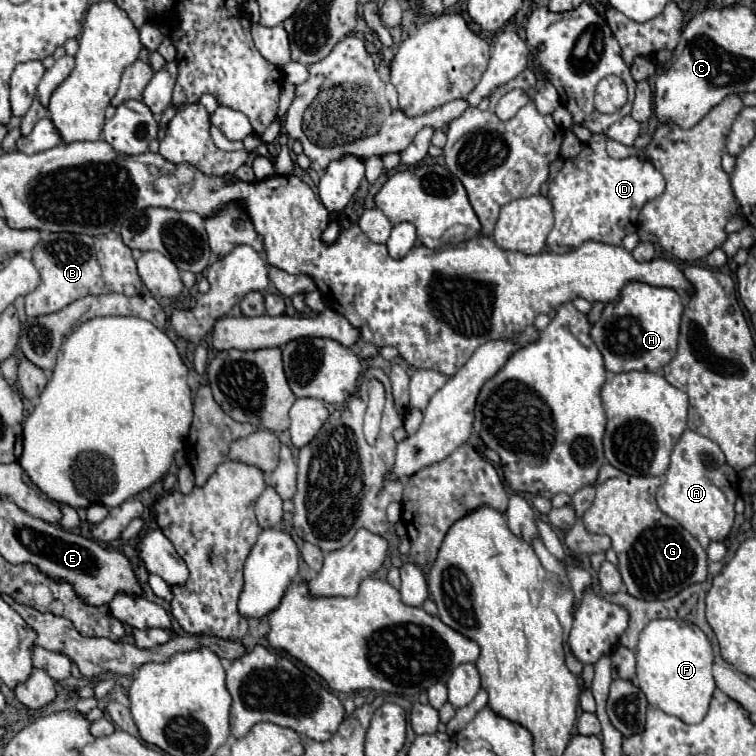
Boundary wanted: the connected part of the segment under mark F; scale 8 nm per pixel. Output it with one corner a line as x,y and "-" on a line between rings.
655,619
641,631
635,655
637,665
632,682
645,693
653,707
679,717
683,723
703,721
715,691
715,681
711,675
713,649
697,625
683,619

